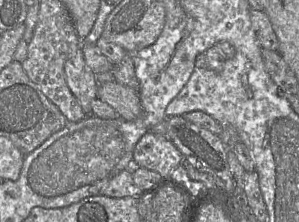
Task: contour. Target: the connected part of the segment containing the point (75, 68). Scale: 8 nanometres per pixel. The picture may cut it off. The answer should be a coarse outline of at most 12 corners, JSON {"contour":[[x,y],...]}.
{"contour":[[81,41],[64,70],[68,87],[86,116],[97,98],[95,73]]}

